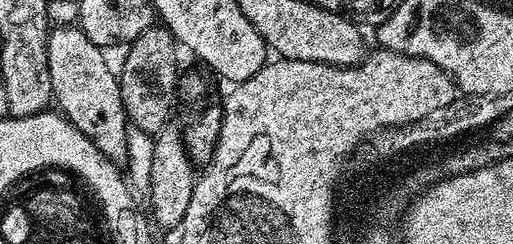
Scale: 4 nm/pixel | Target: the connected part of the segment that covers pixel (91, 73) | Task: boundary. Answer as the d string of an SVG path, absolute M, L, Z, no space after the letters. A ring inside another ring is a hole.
M59 25L48 34L47 56L51 70L51 94L58 110L78 131L85 133L109 162L126 164L127 114L121 101L116 72L107 64L104 48L95 47L77 25Z

